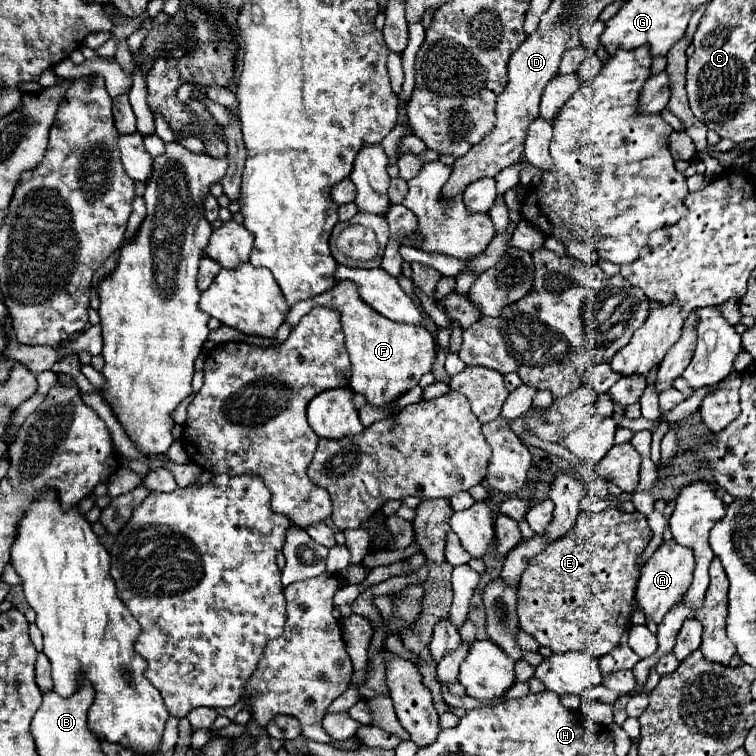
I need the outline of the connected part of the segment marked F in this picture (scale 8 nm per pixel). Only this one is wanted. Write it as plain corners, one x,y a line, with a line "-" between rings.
339,282
329,292
309,298
305,302
297,302
291,308
287,322
297,326
299,320
315,306
329,306
341,312
341,324
345,332
345,344
351,360
351,390
359,392
367,398
367,404
377,408
387,408
393,414
393,404
405,392
419,384
419,378
431,372
435,360
435,340
433,336
419,324
397,324
375,312
367,306
357,292
353,282

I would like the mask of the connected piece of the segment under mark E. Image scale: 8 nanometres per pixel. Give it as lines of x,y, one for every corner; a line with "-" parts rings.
617,508
593,514
581,511
573,530
537,554
523,572
517,600
521,628
541,646
547,646
557,654
583,650
601,658
601,654
613,650
619,644
623,630
631,624
631,600
639,580
637,560
649,544
649,534
651,530
647,526
647,518
641,512
623,514

